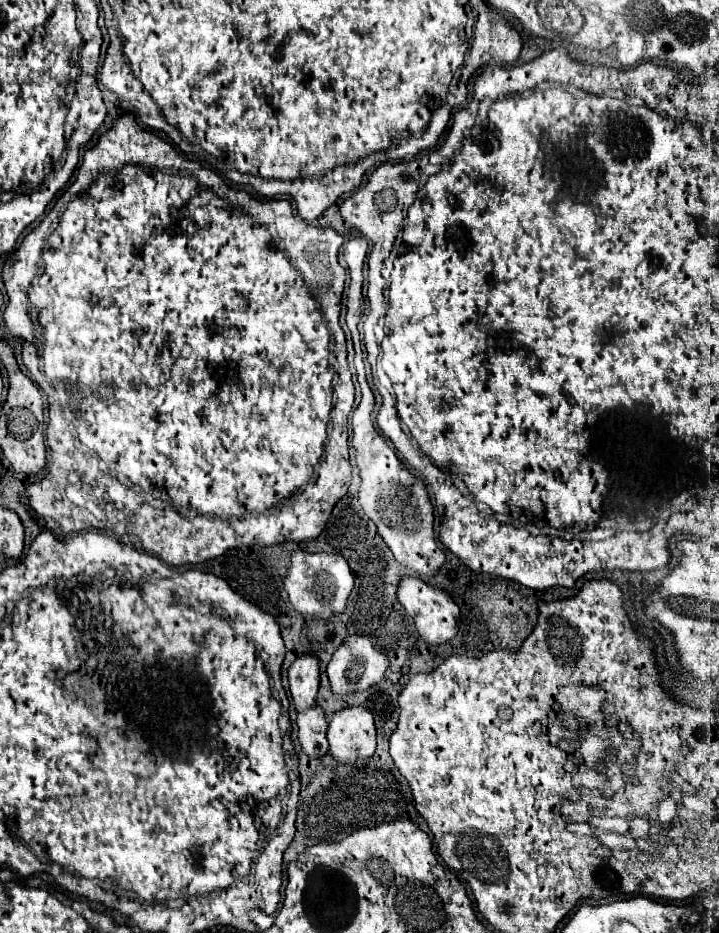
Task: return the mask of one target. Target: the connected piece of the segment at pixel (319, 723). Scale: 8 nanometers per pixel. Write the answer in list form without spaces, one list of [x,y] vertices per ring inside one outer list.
[[[313,704],[307,710],[299,712],[297,726],[299,726],[299,742],[307,756],[317,758],[329,750],[327,736],[325,736],[327,720],[325,720],[325,712],[319,704]]]

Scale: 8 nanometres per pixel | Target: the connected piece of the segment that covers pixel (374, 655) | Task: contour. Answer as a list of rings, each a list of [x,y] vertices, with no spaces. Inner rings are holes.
[[[353,634],[353,636],[343,640],[343,644],[333,652],[331,662],[327,664],[327,676],[329,676],[329,682],[331,682],[331,690],[335,694],[341,694],[341,696],[353,694],[353,692],[359,692],[359,690],[367,690],[369,686],[383,680],[387,666],[389,666],[387,656],[381,654],[379,650],[375,650],[369,636]]]

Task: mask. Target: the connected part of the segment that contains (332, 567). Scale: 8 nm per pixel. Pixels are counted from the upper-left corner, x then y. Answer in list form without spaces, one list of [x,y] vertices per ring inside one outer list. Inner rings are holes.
[[[295,552],[291,556],[291,568],[285,578],[285,588],[291,604],[303,616],[317,616],[329,620],[331,614],[339,614],[345,610],[347,596],[353,590],[353,574],[347,560],[341,554]]]

